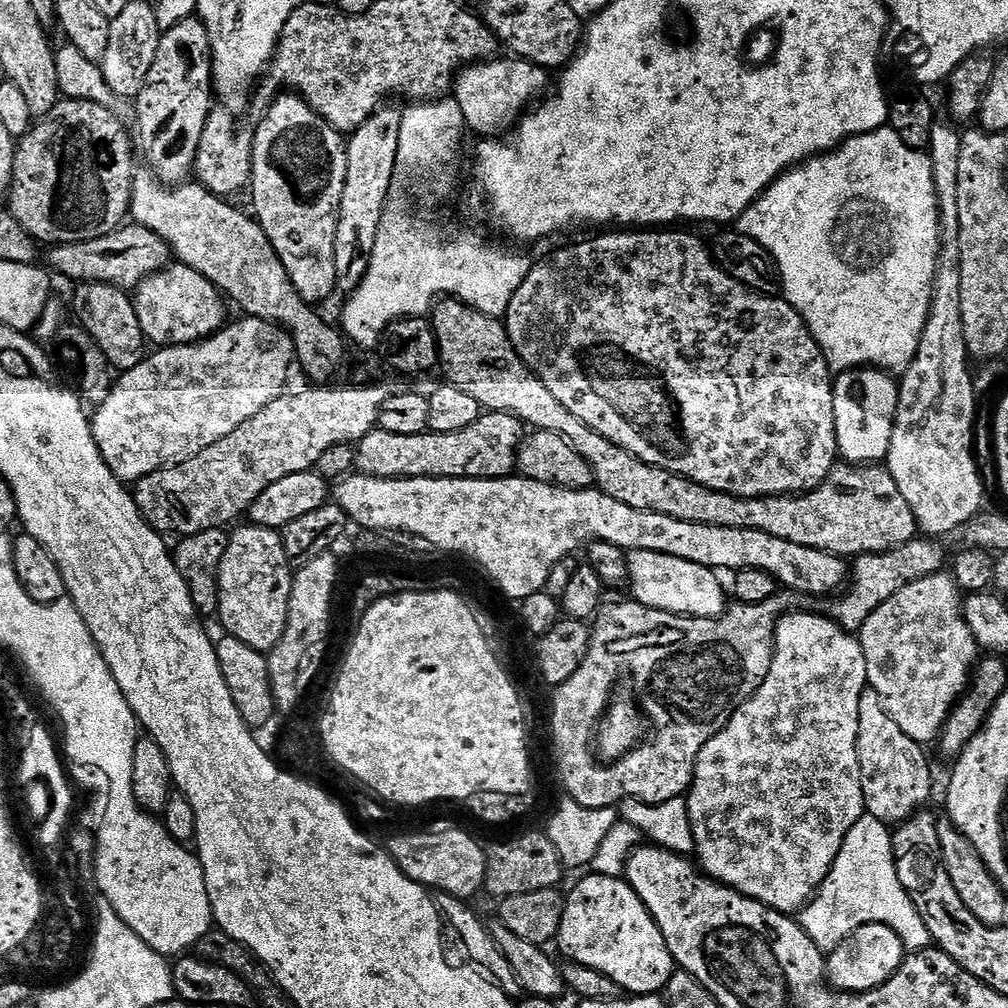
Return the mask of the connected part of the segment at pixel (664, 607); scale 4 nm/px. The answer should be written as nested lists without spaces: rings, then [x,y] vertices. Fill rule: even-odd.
[[[633,552],[627,557],[628,562],[628,578],[627,583],[632,584],[632,596],[631,599],[637,604],[646,606],[647,608],[653,608],[654,610],[662,610],[663,612],[669,612],[675,616],[696,616],[699,620],[714,620],[717,616],[723,614],[726,607],[726,599],[724,600],[724,592],[726,596],[726,588],[720,585],[720,580],[715,571],[706,566],[698,566],[694,562],[682,562],[682,558],[670,558],[670,554],[654,554],[653,552]]]

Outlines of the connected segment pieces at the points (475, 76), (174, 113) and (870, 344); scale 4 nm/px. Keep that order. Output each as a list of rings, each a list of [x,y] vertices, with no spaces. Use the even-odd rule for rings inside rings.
[[[519,58],[500,59],[470,64],[460,69],[454,77],[454,99],[458,106],[462,106],[462,118],[467,131],[477,132],[480,138],[500,138],[511,133],[521,117],[529,111],[533,103],[531,100],[535,96],[543,97],[549,91],[549,69],[539,68]]]
[[[191,16],[188,19],[183,19],[182,22],[170,30],[162,33],[162,38],[159,42],[158,51],[154,59],[154,64],[152,64],[152,69],[148,72],[148,77],[146,82],[138,95],[134,100],[134,105],[136,105],[136,112],[138,114],[138,128],[140,130],[140,140],[138,136],[138,144],[142,146],[144,156],[148,162],[147,167],[149,171],[152,172],[153,176],[161,183],[168,187],[179,187],[181,184],[185,183],[193,173],[197,150],[201,146],[202,134],[204,133],[206,122],[208,121],[209,114],[214,110],[214,85],[212,83],[212,47],[210,46],[209,31],[206,30],[206,26],[198,16]]]
[[[891,126],[855,136],[823,156],[814,156],[795,168],[789,168],[740,215],[738,230],[746,234],[746,238],[754,238],[758,246],[765,248],[775,258],[782,281],[783,299],[792,304],[794,310],[798,310],[833,373],[851,372],[871,366],[889,374],[900,374],[912,365],[918,342],[922,338],[922,330],[928,321],[933,282],[940,258],[940,209],[934,190],[932,159],[929,155],[906,146],[906,142],[902,142],[902,138],[894,134]]]

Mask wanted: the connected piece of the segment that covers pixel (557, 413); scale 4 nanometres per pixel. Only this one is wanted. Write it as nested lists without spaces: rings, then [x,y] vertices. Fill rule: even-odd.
[[[444,298],[432,309],[430,319],[434,334],[438,338],[440,351],[438,368],[439,371],[444,371],[443,379],[447,383],[458,386],[458,390],[466,390],[470,398],[480,403],[481,409],[517,416],[529,429],[553,432],[566,438],[570,446],[574,446],[574,450],[578,450],[578,454],[582,454],[582,458],[590,462],[595,487],[601,492],[610,494],[610,498],[618,498],[618,502],[626,502],[626,506],[634,506],[634,510],[650,510],[654,514],[666,514],[682,522],[694,522],[706,526],[762,530],[762,534],[774,534],[774,538],[786,538],[786,542],[798,542],[798,546],[810,546],[814,550],[829,552],[841,558],[890,552],[906,542],[917,539],[918,529],[914,510],[910,510],[910,502],[902,498],[902,490],[898,490],[898,482],[894,482],[887,467],[837,466],[818,488],[803,494],[763,496],[761,500],[743,500],[737,496],[714,492],[634,458],[634,454],[614,446],[614,442],[590,430],[590,426],[586,426],[582,418],[574,418],[574,414],[570,414],[570,410],[566,410],[566,406],[562,406],[562,402],[558,402],[558,398],[554,398],[554,394],[550,394],[545,384],[524,365],[510,342],[507,327],[497,317],[482,314],[471,308],[469,304],[463,304],[461,300]]]

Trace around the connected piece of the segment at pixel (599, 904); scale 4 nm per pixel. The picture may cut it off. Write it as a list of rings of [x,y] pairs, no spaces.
[[[588,874],[585,880],[580,880],[573,886],[572,893],[567,893],[564,902],[562,926],[560,927],[560,933],[558,933],[555,938],[555,943],[557,945],[560,944],[560,952],[565,956],[563,958],[565,961],[573,964],[581,964],[587,968],[593,968],[594,970],[598,970],[598,974],[606,974],[606,978],[618,982],[620,989],[633,996],[650,996],[663,993],[673,973],[677,971],[676,960],[670,954],[670,950],[666,946],[666,937],[664,937],[662,930],[657,926],[656,920],[653,918],[651,912],[649,912],[648,907],[638,898],[638,894],[635,890],[628,885],[627,879],[618,876],[597,876],[595,874]]]

